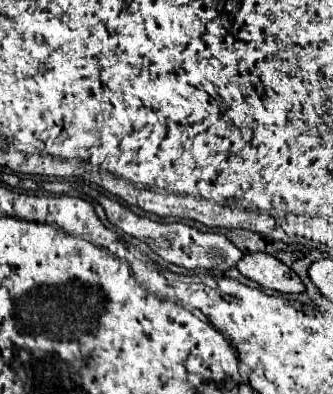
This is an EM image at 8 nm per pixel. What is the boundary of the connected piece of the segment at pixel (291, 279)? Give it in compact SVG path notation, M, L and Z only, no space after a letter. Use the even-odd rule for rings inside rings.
M254 252L246 254L236 268L250 280L258 282L262 288L278 290L282 294L298 294L304 292L302 280L296 276L294 270L290 270L286 264L282 264L272 254Z

